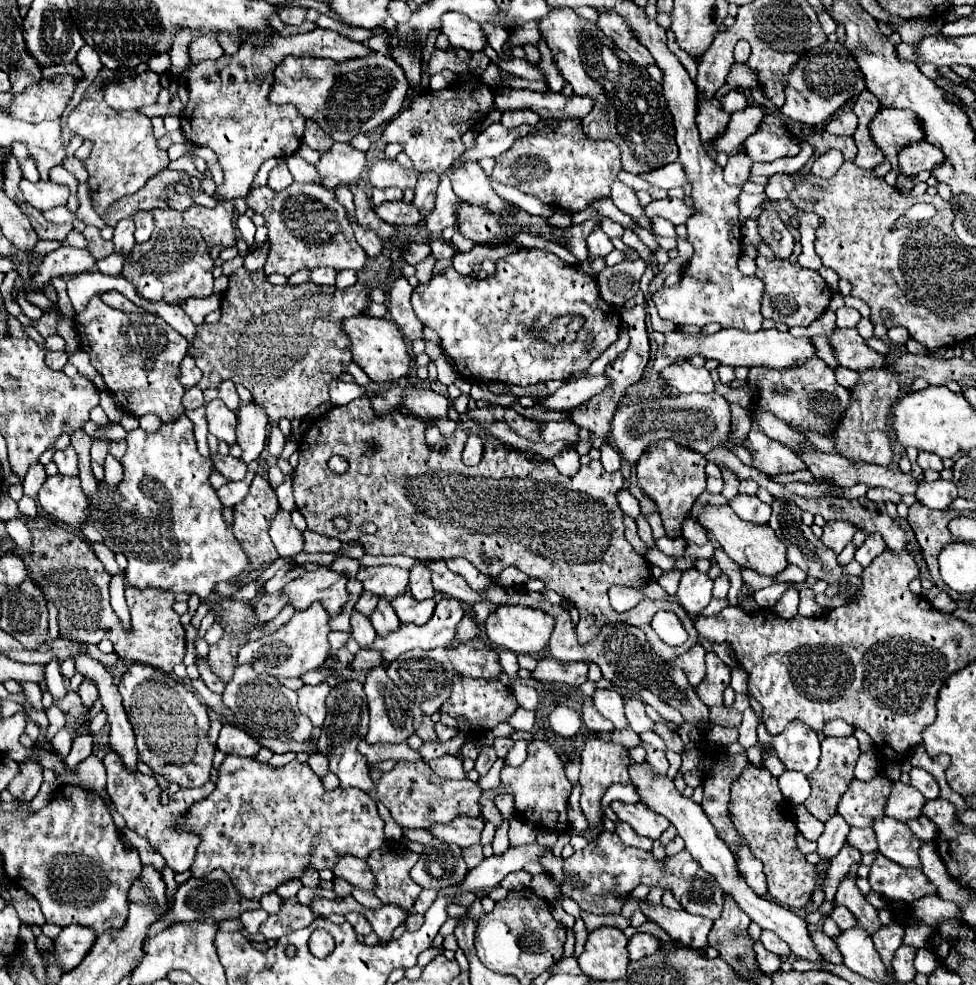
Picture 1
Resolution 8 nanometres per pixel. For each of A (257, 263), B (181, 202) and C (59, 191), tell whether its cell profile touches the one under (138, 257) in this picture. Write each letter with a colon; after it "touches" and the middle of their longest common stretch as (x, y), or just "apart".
A: apart
B: touches (174, 209)
C: apart

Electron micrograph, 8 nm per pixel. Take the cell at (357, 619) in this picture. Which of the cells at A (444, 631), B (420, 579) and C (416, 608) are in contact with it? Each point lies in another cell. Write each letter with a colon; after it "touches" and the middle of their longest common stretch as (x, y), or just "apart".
A: touches (372, 642)
B: apart
C: apart

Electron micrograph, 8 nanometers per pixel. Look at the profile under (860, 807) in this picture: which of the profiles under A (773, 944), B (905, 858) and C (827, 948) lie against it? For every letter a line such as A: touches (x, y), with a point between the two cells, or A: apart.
A: apart
B: touches (876, 821)
C: apart

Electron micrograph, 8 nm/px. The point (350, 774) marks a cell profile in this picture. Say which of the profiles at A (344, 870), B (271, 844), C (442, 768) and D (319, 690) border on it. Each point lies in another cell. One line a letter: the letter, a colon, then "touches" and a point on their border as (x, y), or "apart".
A: apart
B: touches (355, 787)
C: apart
D: touches (325, 706)

